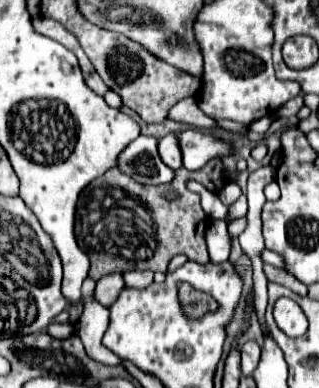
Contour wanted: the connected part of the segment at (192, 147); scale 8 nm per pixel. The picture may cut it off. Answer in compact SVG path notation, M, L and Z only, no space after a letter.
M189 129L179 133L179 143L183 151L183 167L187 171L199 171L213 159L225 159L235 153L231 141L203 133L201 129Z

